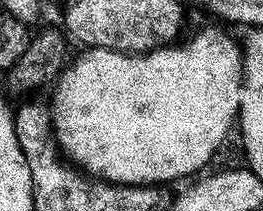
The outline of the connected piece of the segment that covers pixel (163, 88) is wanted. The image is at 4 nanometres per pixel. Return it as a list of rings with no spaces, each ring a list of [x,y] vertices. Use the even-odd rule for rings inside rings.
[[[206,27],[183,47],[178,46],[167,45],[136,55],[92,47],[67,66],[53,88],[52,138],[75,168],[107,183],[163,185],[200,170],[217,153],[230,126],[233,128],[239,118],[243,48],[238,39],[218,27]]]

